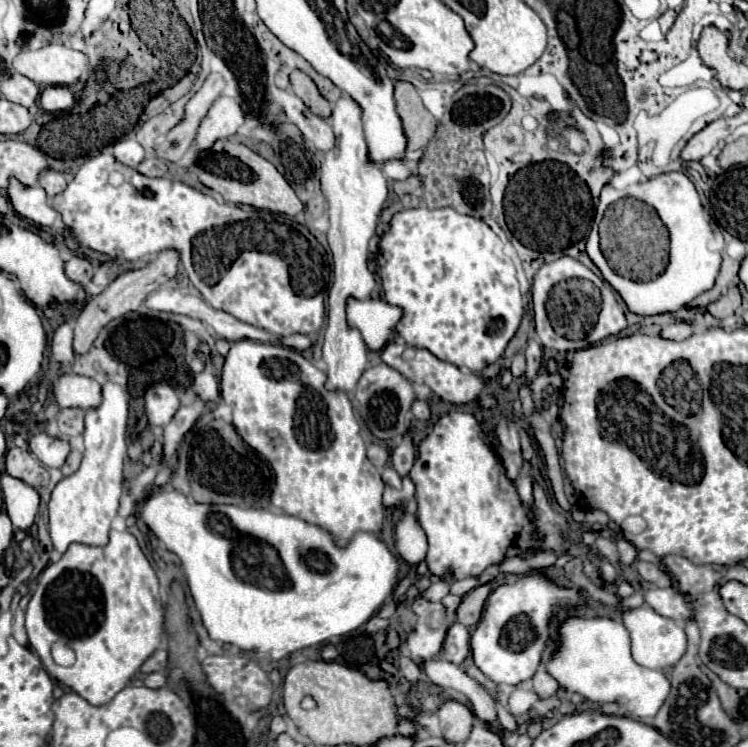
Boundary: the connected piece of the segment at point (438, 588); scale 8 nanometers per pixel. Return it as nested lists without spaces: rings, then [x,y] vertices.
[[[436,580],[430,584],[430,588],[424,592],[424,598],[430,602],[440,602],[450,592],[450,584],[444,580]]]

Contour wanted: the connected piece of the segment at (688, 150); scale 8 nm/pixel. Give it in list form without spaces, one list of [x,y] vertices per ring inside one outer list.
[[[720,118],[712,124],[708,124],[704,130],[700,130],[696,136],[690,138],[686,148],[682,150],[682,160],[690,162],[690,160],[700,160],[700,158],[708,156],[718,144],[722,144],[722,140],[728,134],[730,134],[730,124],[726,118]]]

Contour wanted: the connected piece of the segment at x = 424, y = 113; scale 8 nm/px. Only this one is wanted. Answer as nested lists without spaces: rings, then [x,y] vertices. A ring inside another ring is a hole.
[[[396,82],[396,108],[408,136],[408,150],[424,148],[436,132],[438,120],[424,108],[418,90],[410,82]]]

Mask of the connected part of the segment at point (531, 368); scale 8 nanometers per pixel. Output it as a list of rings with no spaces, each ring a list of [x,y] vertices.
[[[528,338],[524,356],[526,356],[526,364],[528,364],[526,366],[526,380],[532,380],[538,372],[538,368],[542,366],[542,346],[538,344],[538,340]]]

